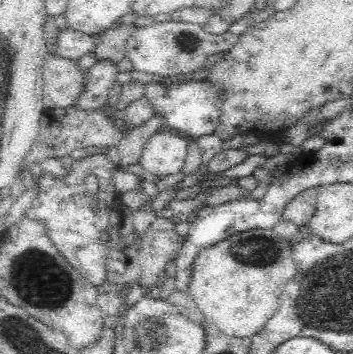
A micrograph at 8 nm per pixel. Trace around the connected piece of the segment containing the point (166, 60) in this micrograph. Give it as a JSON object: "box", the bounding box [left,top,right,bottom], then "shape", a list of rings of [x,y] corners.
{"box":[127,21,238,76],"shape":[[[183,21],[154,22],[137,30],[127,42],[127,56],[130,58],[133,70],[148,72],[159,76],[184,75],[197,71],[205,60],[215,52],[229,51],[238,42],[238,37],[229,31],[223,34],[210,34],[202,27]]]}

